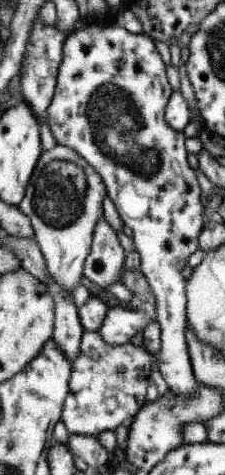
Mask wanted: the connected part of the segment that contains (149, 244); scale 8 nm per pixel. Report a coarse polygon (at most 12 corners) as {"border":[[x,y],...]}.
{"border":[[152,38],[64,43],[48,119],[131,229],[171,391],[206,221]]}

